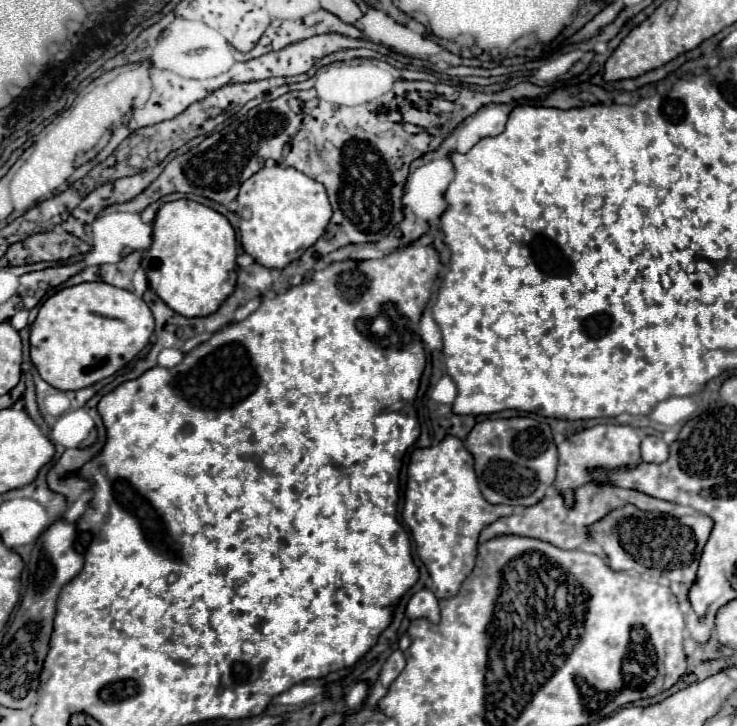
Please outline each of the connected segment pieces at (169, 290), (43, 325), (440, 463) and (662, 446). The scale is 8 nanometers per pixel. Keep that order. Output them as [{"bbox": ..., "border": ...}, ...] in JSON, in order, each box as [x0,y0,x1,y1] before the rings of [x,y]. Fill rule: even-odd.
[{"bbox":[143,200,237,318],"border":[[[193,200],[161,206],[153,222],[153,244],[143,252],[151,290],[185,318],[209,316],[231,296],[237,284],[237,236],[225,216]]]},{"bbox":[31,282,155,390],"border":[[[105,282],[69,286],[49,296],[31,324],[31,360],[41,378],[59,390],[81,390],[127,366],[155,332],[155,318],[143,298]]]},{"bbox":[403,436,513,598],"border":[[[449,436],[439,446],[411,454],[403,520],[413,534],[417,556],[435,582],[437,598],[453,598],[459,594],[463,580],[475,568],[481,532],[513,512],[513,506],[495,506],[483,498],[475,478],[473,458],[459,438]]]},{"bbox":[641,436,669,464],"border":[[[647,436],[641,442],[641,458],[643,458],[643,462],[663,464],[669,458],[669,446],[657,436]]]}]

